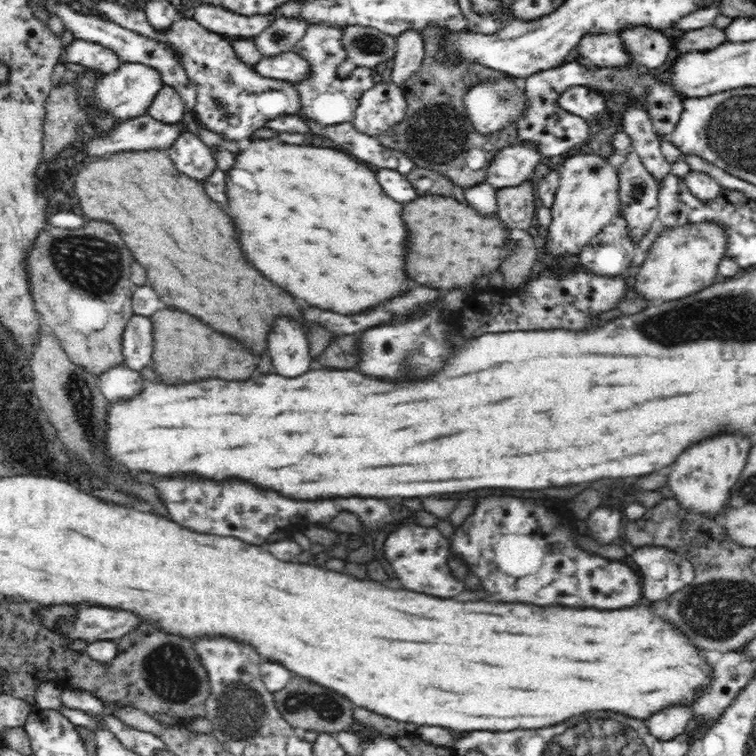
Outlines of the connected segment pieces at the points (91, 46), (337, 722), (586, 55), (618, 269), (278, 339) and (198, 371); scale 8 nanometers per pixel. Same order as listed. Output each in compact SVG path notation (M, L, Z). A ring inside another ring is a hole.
M74 39L65 54L60 56L60 63L69 67L87 67L96 71L99 76L104 76L120 69L123 61L112 47Z
M292 676L282 691L272 693L275 707L292 727L299 730L313 730L318 733L336 735L339 732L349 732L351 725L356 723L354 706L350 700L338 692L322 688L310 680L302 680L302 676Z
M587 33L579 41L582 60L591 66L626 71L636 65L617 33Z
M618 216L582 249L575 262L598 276L620 276L632 262L636 246L629 239L628 224Z
M280 320L270 336L270 356L280 376L302 376L310 370L312 356L299 322Z
M158 310L154 316L154 370L162 376L164 384L192 384L194 380L248 380L256 370L254 356L236 340L214 332L196 316L178 310ZM240 376L240 378L228 378Z

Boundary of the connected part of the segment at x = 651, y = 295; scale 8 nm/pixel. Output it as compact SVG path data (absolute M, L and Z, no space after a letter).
M713 221L665 228L639 264L631 289L644 300L676 300L710 286L719 279L717 264L726 256L726 239L725 229Z

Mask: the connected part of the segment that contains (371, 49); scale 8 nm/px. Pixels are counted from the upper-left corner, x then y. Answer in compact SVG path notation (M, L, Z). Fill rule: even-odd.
M350 25L341 30L341 47L346 53L346 60L340 64L343 73L365 67L379 71L395 56L395 37L382 34L375 28Z

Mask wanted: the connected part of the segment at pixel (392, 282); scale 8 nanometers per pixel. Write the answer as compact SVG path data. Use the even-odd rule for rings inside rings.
M274 140L252 141L250 148L238 156L238 164L228 174L228 196L232 200L228 214L234 218L234 222L242 230L242 244L244 244L248 258L256 264L256 268L260 268L266 276L270 276L272 282L276 282L284 290L292 292L292 296L302 298L308 304L324 308L324 310L332 310L332 312L340 312L340 314L362 314L388 300L394 300L394 298L410 292L410 278L406 276L406 224L402 224L404 204L390 200L390 196L386 196L386 192L382 192L376 172L372 168L368 168L366 164L354 160L352 156L332 150L332 148L292 146L292 144L280 144Z

